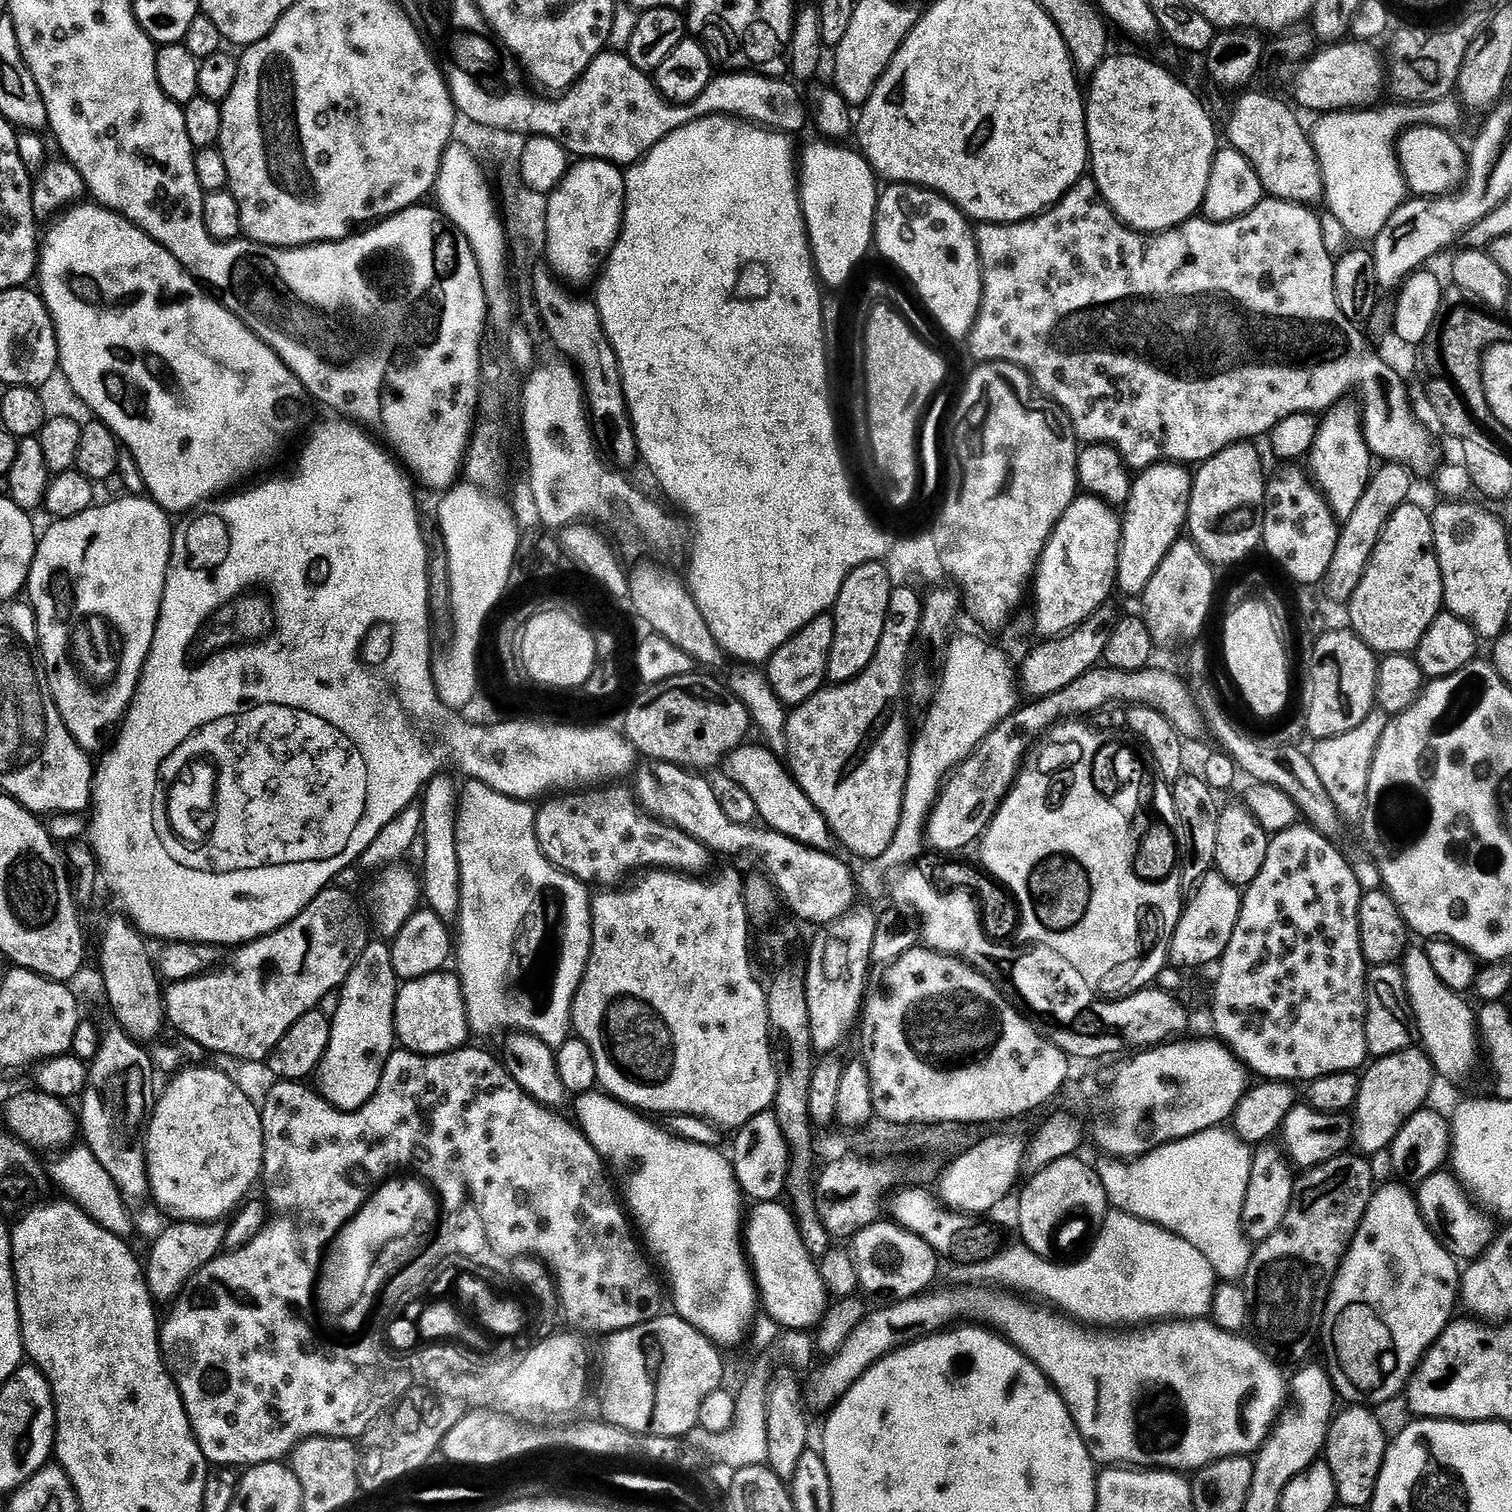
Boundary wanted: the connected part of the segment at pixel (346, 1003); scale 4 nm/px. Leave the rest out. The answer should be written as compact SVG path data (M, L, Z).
M369 943L368 949L362 954L362 958L354 966L354 970L350 970L350 974L344 979L339 991L341 1005L338 1007L338 1012L330 1018L332 1021L330 1046L326 1046L326 1054L318 1069L318 1077L320 1076L318 1092L332 1107L338 1108L342 1112L357 1112L378 1090L386 1062L391 1058L398 1044L396 1038L398 981L392 965L391 947L387 943Z

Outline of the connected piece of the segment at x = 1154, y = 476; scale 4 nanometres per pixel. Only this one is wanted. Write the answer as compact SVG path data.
M1161 462L1143 469L1133 479L1132 494L1122 508L1120 537L1120 567L1116 584L1128 596L1139 597L1154 578L1154 570L1166 554L1181 539L1188 518L1188 503L1192 497L1194 476L1187 467L1176 462Z

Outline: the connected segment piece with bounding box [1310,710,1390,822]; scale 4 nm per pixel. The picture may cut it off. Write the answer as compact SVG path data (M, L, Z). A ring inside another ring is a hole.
M1373 710L1356 727L1346 734L1315 741L1311 746L1310 759L1318 778L1322 778L1322 786L1326 786L1326 794L1338 806L1340 815L1345 821L1352 822L1361 815L1365 815L1368 806L1368 783L1370 782L1370 770L1376 757L1376 751L1380 745L1380 739L1388 729L1390 716L1387 712Z

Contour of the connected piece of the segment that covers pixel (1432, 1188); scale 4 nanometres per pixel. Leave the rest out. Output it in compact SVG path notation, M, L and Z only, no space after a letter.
M1444 1170L1438 1171L1432 1176L1427 1176L1419 1185L1418 1203L1421 1216L1437 1240L1452 1253L1453 1257L1468 1262L1488 1251L1490 1237L1488 1238L1487 1218L1468 1201L1467 1194L1460 1187L1462 1187L1461 1181L1455 1175Z

